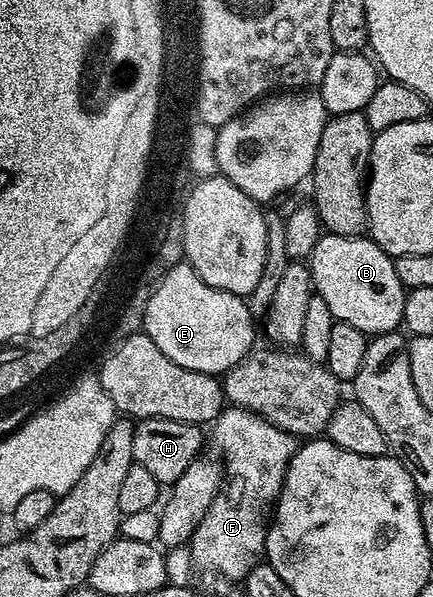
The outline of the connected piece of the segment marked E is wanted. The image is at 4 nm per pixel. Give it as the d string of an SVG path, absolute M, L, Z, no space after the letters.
M187 262L176 264L159 284L156 295L149 298L150 306L146 306L142 331L166 358L186 366L186 370L223 374L253 351L254 312L241 297L202 282Z

